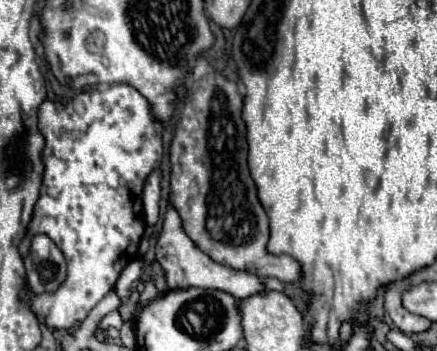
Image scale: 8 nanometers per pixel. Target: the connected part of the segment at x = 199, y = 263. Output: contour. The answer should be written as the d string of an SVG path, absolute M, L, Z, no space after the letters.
M169 204L165 210L165 220L163 220L163 228L157 234L157 242L155 242L155 254L157 254L157 262L163 268L165 274L165 282L171 290L177 288L215 288L221 292L229 292L235 298L247 298L251 294L263 292L263 282L255 276L255 274L247 274L241 270L231 270L223 264L213 262L211 258L207 258L207 254L203 254L193 242L191 238L185 234L183 230L183 222L179 212Z

